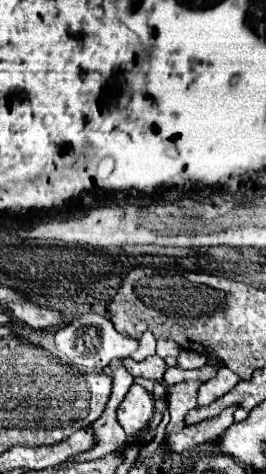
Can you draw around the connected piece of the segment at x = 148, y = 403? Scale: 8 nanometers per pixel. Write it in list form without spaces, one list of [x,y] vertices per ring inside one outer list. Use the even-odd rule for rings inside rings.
[[[133,383],[131,391],[125,395],[117,409],[117,419],[129,437],[147,429],[149,419],[153,417],[153,399],[145,387]]]

